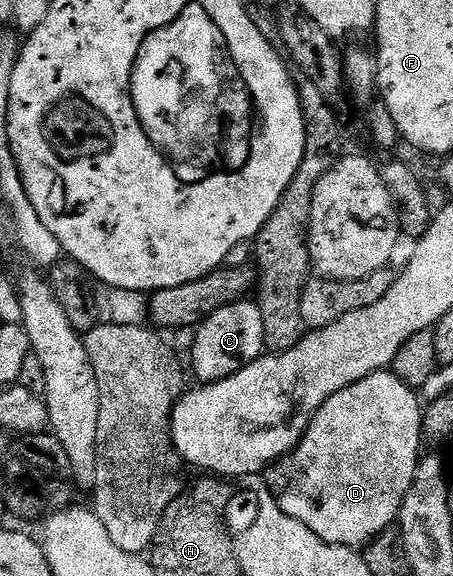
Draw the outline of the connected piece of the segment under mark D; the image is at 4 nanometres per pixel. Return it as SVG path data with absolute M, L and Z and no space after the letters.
M391 370L375 372L350 386L346 386L346 390L338 390L338 394L329 398L312 416L307 430L304 431L304 437L300 439L296 449L267 469L266 483L268 489L272 491L272 497L278 502L278 506L286 514L290 514L290 518L298 518L298 522L310 526L310 530L314 530L314 534L318 534L318 538L331 544L344 544L347 548L359 549L361 546L371 544L377 536L385 535L391 529L388 527L391 524L393 527L397 523L403 500L411 488L411 483L414 482L416 468L422 459L422 451L420 452L420 444L422 445L422 400L420 404L420 400L416 396L419 395L414 389L409 384L403 384Z

